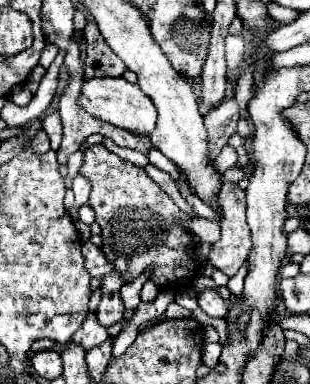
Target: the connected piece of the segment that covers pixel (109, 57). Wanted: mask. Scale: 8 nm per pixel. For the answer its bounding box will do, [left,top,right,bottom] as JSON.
[84,26,126,78]

